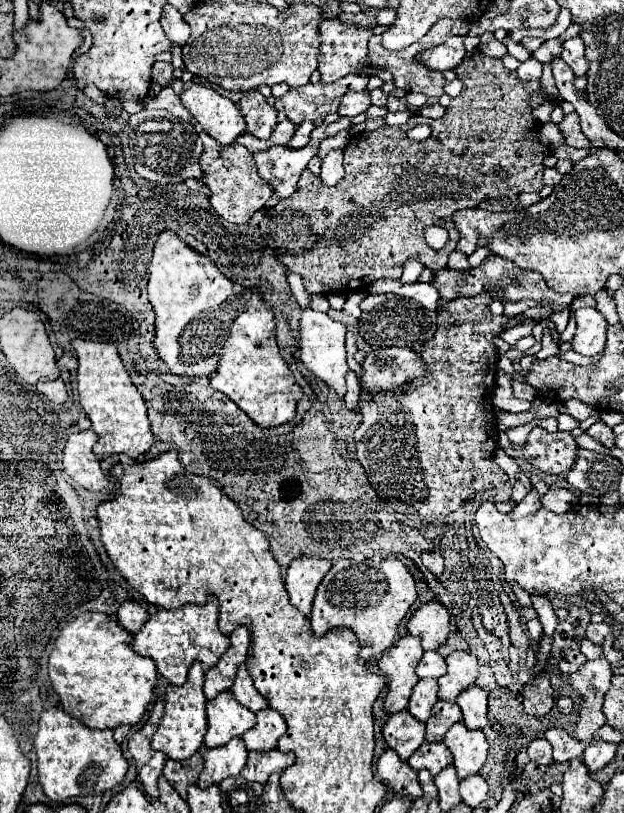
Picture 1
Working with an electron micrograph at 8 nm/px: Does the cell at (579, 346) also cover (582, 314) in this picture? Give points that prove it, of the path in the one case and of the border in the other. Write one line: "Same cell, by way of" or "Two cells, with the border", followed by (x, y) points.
Same cell, by way of (590, 331)

